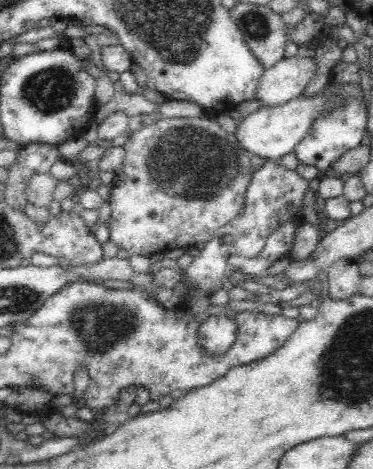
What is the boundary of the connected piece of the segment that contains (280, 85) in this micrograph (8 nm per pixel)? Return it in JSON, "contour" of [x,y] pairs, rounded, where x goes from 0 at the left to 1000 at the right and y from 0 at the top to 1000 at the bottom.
{"contour":[[[791,117],[775,126],[753,126],[724,147],[710,147],[686,211],[705,215],[710,226],[748,226],[796,209],[850,160],[858,134],[839,122]]]}

